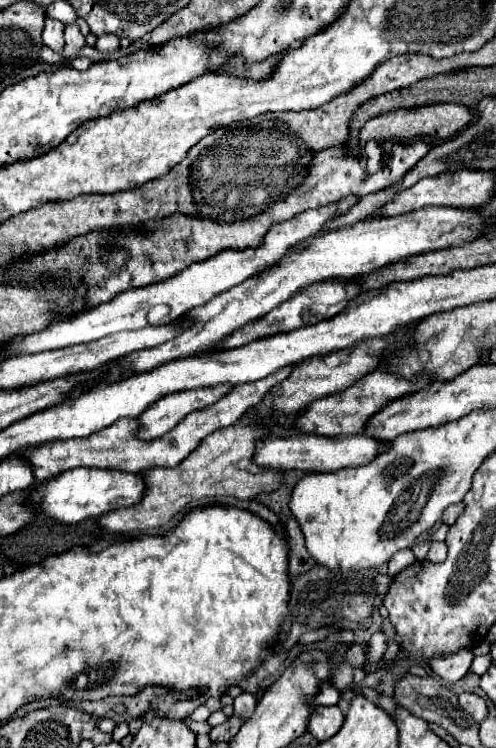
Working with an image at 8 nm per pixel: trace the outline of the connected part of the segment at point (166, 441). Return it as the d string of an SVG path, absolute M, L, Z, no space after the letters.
M285 366L285 370L279 370L277 374L271 374L269 378L257 380L257 382L249 382L245 386L233 386L233 390L225 396L221 396L221 400L217 400L213 406L207 406L205 410L195 410L193 414L189 414L185 420L181 420L169 434L165 434L163 438L145 442L139 440L135 436L137 432L137 422L133 418L121 418L115 424L93 432L91 436L85 438L71 438L71 440L57 440L57 442L45 442L45 444L37 444L37 446L29 446L21 452L17 452L17 456L21 456L23 460L27 460L33 466L33 476L35 482L43 482L49 480L65 470L77 468L77 466L87 466L87 468L115 468L115 470L123 470L123 472L143 472L147 468L173 468L179 462L183 462L191 450L195 450L199 446L199 442L203 438L207 438L207 434L213 434L221 428L231 426L233 422L237 422L249 408L253 408L255 404L261 402L261 398L275 388L277 384L281 384L293 366Z

